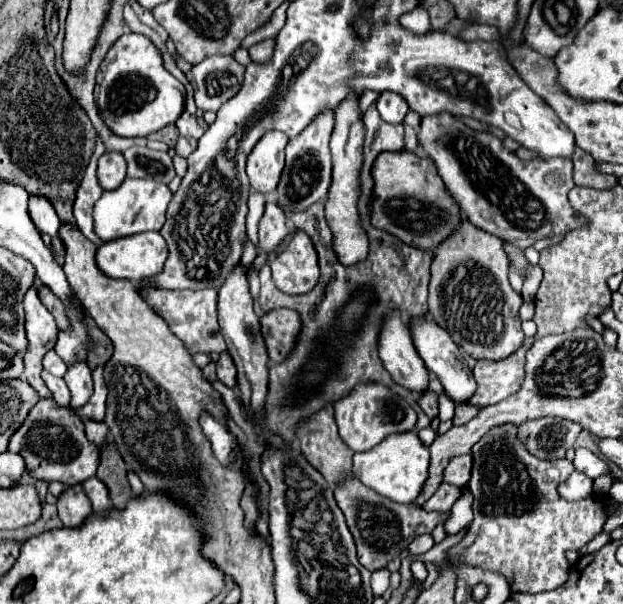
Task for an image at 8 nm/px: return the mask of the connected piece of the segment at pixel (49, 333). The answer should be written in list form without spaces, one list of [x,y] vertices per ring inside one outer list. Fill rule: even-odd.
[[[29,288],[23,298],[25,308],[25,332],[27,332],[27,348],[23,352],[25,372],[23,380],[27,380],[41,398],[49,396],[49,388],[45,388],[45,382],[41,378],[43,372],[43,356],[55,346],[57,342],[57,324],[51,316],[51,312],[43,306],[43,302],[37,296],[35,288]]]

